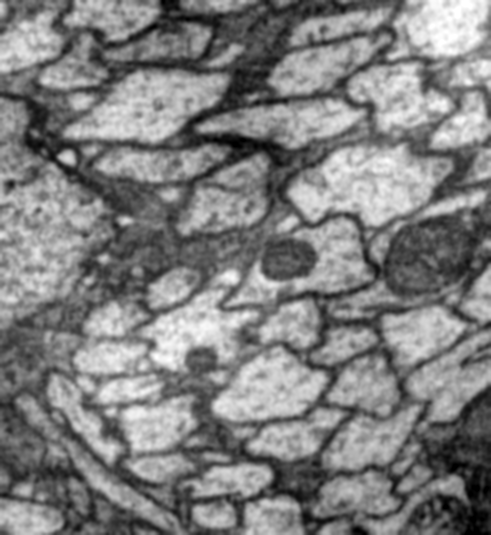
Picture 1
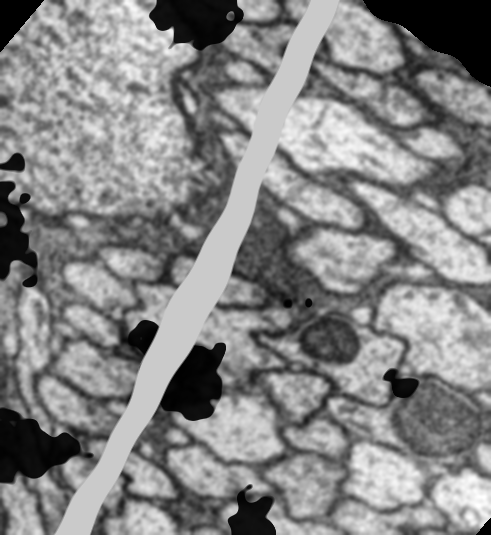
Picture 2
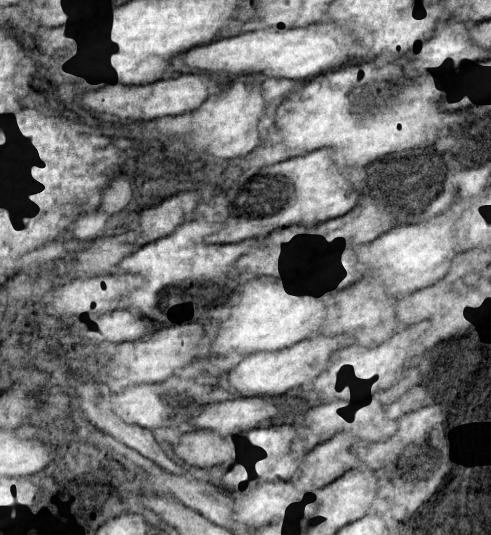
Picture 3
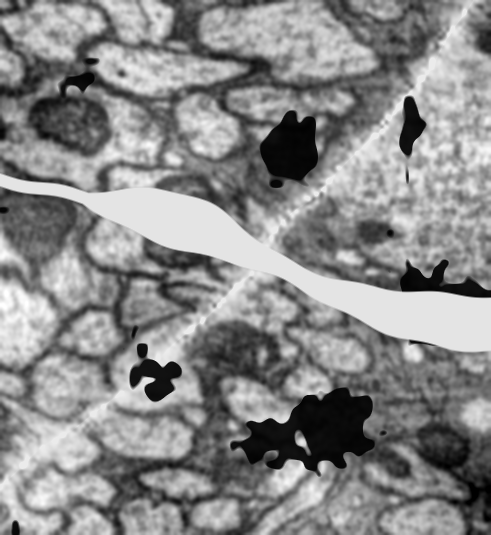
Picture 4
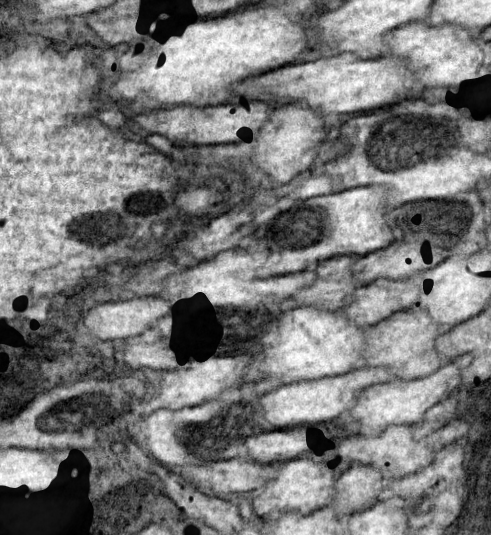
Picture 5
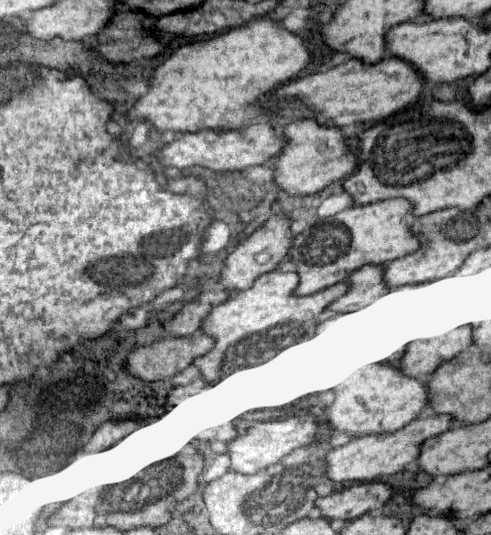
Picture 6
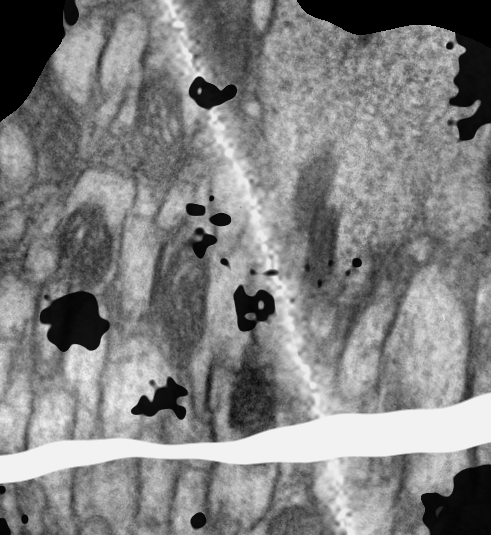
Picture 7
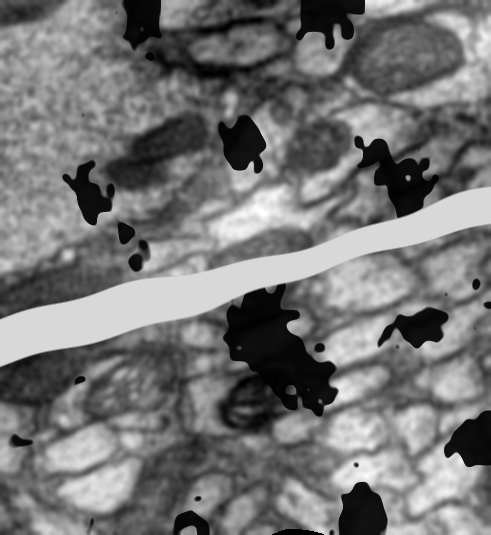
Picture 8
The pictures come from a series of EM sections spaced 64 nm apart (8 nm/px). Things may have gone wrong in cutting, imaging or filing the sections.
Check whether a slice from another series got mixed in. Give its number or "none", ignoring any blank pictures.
none

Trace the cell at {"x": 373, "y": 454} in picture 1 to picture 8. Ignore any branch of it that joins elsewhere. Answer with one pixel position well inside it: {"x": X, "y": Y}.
{"x": 450, "y": 333}

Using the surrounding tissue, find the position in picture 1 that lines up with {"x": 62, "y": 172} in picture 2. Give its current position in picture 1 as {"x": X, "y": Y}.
{"x": 13, "y": 291}

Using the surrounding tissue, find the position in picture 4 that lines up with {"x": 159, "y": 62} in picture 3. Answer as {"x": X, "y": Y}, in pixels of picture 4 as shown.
{"x": 295, "y": 67}

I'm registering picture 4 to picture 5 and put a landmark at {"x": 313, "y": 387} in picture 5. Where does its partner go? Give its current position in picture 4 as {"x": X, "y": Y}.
{"x": 131, "y": 419}

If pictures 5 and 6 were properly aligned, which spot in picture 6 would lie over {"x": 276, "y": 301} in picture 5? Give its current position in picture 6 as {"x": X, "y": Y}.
{"x": 299, "y": 320}

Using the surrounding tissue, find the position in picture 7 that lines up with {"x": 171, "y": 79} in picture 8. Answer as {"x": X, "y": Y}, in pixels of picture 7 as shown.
{"x": 366, "y": 278}

